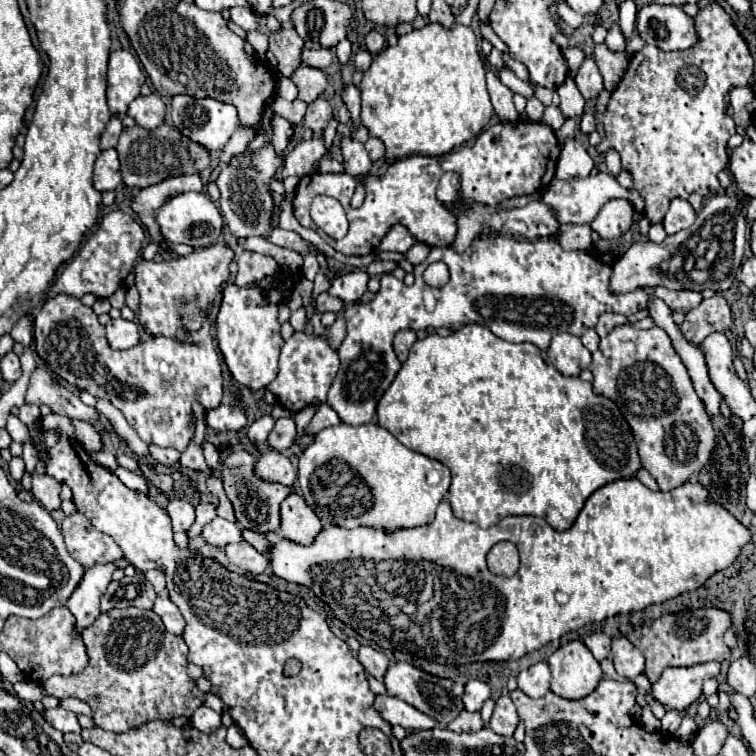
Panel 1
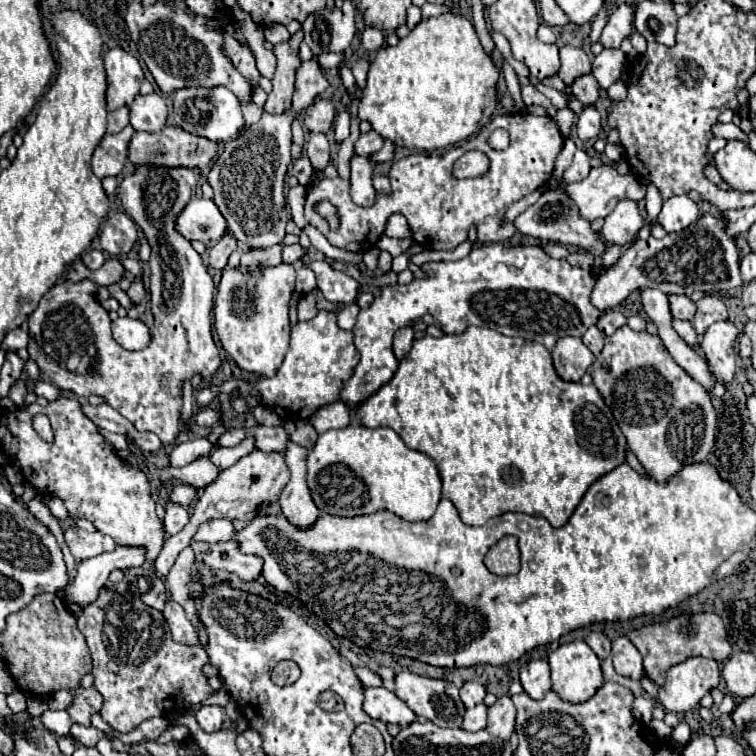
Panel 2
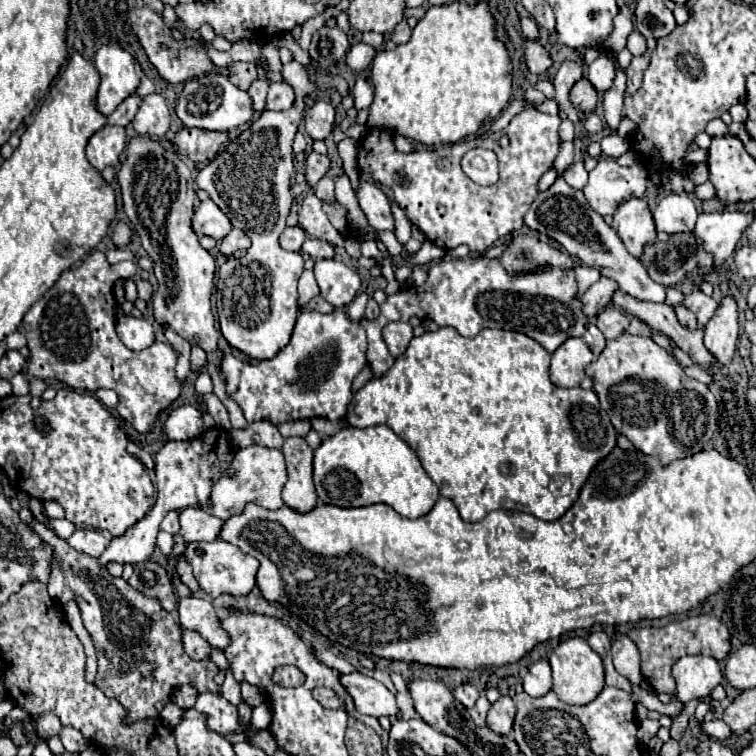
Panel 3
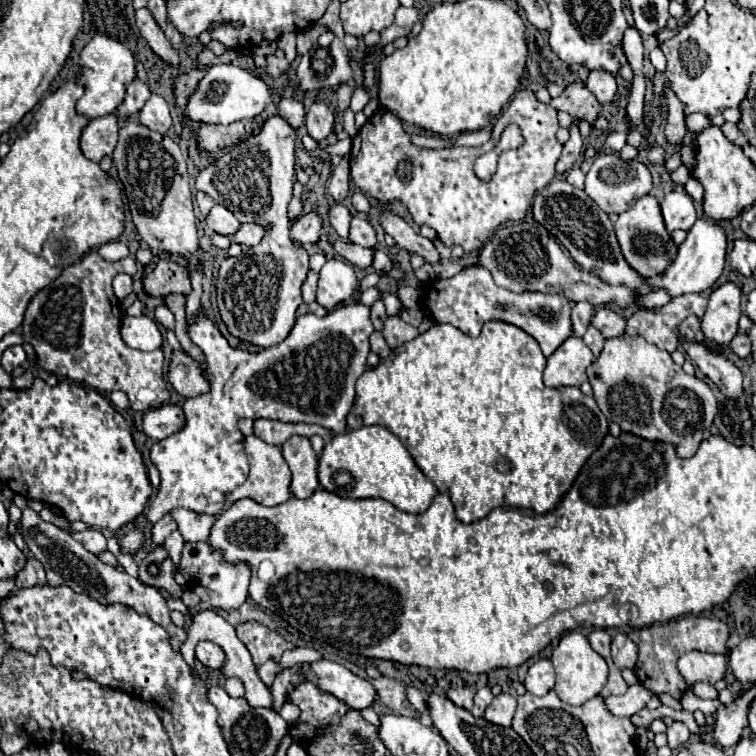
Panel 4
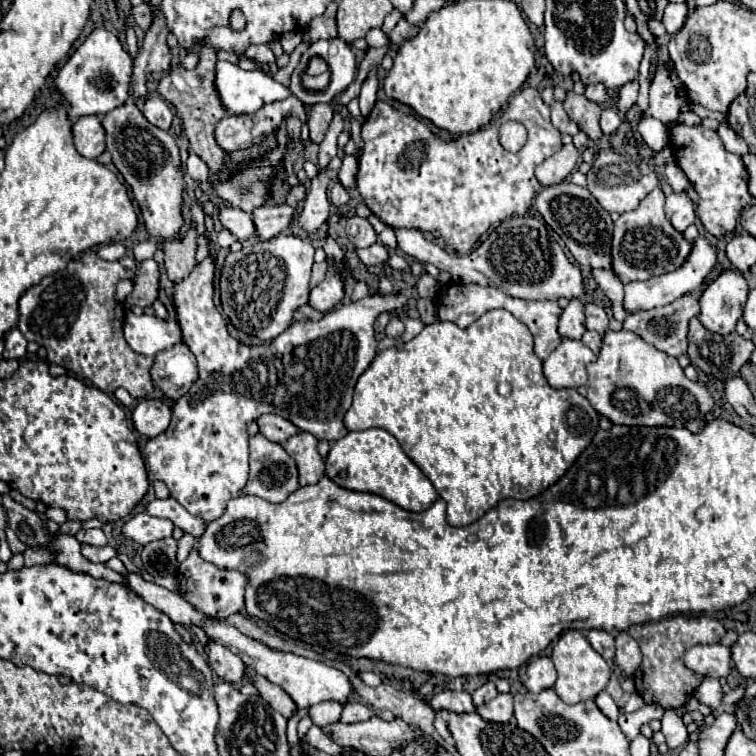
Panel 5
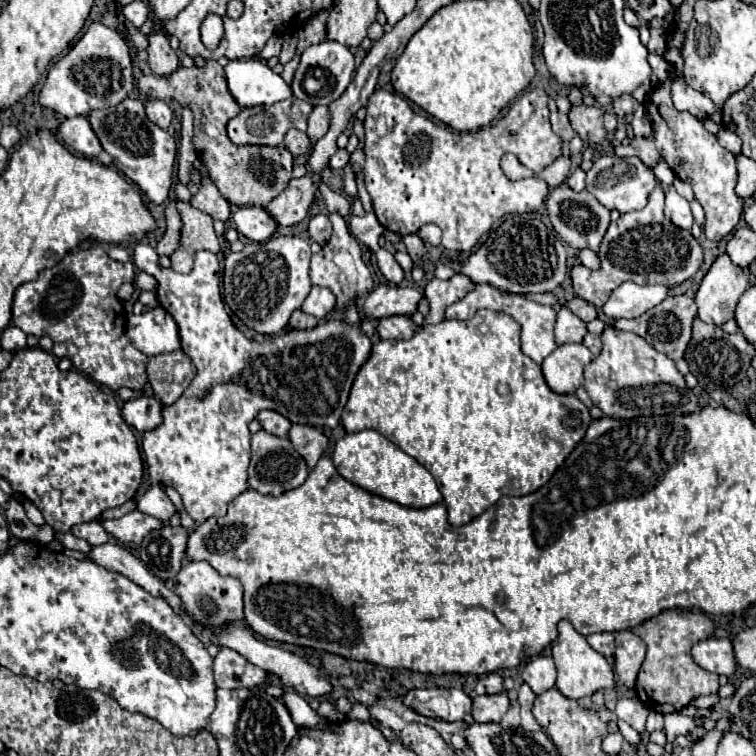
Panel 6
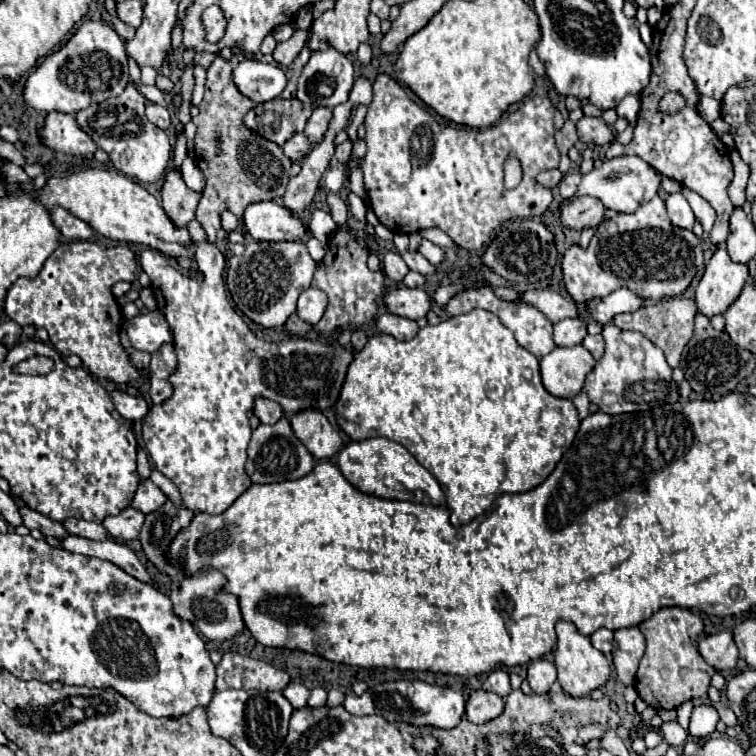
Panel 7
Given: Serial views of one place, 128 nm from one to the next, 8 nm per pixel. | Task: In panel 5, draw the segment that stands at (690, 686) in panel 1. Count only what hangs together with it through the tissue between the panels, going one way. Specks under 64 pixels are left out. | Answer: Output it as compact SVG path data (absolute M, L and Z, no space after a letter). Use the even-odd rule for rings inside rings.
M724 644L692 646L684 656L684 664L710 678L722 678L730 674L730 648Z

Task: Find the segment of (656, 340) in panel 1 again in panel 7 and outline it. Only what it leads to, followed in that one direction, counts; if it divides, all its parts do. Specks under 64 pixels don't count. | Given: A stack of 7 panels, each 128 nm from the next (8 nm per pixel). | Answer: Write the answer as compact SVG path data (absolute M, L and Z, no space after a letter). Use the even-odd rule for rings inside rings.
M612 322L604 326L602 332L606 340L606 350L602 360L586 376L584 392L590 402L594 402L602 412L622 414L622 412L644 412L648 408L678 402L678 384L672 380L672 368L668 366L660 348L656 348L642 332L620 330Z

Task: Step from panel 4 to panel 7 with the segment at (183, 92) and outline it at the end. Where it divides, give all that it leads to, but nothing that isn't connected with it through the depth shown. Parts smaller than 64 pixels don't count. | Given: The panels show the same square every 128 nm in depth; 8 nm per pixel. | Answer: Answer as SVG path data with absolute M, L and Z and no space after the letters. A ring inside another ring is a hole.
M234 52L230 60L216 56L206 74L206 92L200 104L200 114L194 118L194 124L198 126L194 160L206 178L206 186L196 210L196 220L204 226L211 243L216 241L217 232L220 230L220 216L224 210L230 210L242 220L246 206L262 200L282 198L290 178L290 158L284 156L282 148L262 138L258 132L244 128L242 118L256 104L248 100L232 80L232 68L240 60L246 60L242 52Z

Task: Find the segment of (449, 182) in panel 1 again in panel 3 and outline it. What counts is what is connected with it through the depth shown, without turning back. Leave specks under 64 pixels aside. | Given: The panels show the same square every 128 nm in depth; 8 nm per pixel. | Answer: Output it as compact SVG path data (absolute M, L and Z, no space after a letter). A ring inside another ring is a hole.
M472 148L462 158L462 170L472 180L488 186L494 184L494 178L498 178L498 160L492 150L484 148Z

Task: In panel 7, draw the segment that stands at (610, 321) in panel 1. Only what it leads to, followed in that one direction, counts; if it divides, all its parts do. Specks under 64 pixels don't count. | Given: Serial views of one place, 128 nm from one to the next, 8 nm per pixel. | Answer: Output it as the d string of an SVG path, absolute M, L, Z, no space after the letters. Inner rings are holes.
M526 290L526 292L520 292L518 300L514 300L514 302L532 304L532 308L540 310L554 324L564 318L578 318L580 316L580 310L574 300L560 296L552 290Z

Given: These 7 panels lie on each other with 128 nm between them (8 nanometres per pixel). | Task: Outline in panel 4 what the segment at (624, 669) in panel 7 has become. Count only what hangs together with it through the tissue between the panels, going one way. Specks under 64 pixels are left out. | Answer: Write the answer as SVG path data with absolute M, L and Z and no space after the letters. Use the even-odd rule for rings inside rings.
M616 634L612 638L612 660L618 668L634 668L638 660L638 648L626 634Z

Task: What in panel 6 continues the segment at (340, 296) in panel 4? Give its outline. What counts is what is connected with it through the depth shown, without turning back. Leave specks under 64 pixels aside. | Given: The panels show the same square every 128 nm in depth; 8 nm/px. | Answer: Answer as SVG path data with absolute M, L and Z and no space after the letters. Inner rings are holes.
M316 214L310 218L310 224L308 224L308 234L312 240L316 240L320 246L324 246L328 240L330 240L330 234L332 234L332 224L328 220L326 214ZM312 286L310 294L306 296L306 300L302 304L302 312L316 316L316 320L322 320L334 310L334 304L336 304L336 298L328 288Z

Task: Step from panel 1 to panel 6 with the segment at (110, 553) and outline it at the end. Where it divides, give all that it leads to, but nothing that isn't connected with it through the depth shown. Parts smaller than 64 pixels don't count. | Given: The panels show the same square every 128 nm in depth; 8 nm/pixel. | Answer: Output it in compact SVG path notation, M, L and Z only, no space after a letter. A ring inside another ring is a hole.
M82 522L70 528L70 532L82 540L86 540L88 544L96 546L96 544L106 544L108 542L108 534L104 532L100 522Z

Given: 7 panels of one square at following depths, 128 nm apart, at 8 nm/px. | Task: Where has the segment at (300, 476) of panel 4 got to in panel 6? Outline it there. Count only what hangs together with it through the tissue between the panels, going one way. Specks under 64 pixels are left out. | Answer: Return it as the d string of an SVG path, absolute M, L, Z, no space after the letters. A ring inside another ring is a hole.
M292 424L288 438L294 444L294 448L300 452L300 456L304 456L310 470L316 466L318 458L324 454L330 442L320 428L312 428L308 424Z

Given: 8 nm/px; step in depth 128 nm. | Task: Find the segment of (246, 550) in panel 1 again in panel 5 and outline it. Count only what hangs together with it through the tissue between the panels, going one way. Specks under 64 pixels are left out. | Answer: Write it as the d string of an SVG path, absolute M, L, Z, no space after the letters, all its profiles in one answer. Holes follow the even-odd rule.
M194 548L190 552L190 556L180 564L178 574L178 592L180 596L184 596L184 600L188 600L190 604L194 604L198 610L202 610L206 616L212 618L228 618L236 612L240 612L244 608L244 586L246 586L246 576L236 572L236 570L220 570L214 564L204 562L198 556L198 550Z

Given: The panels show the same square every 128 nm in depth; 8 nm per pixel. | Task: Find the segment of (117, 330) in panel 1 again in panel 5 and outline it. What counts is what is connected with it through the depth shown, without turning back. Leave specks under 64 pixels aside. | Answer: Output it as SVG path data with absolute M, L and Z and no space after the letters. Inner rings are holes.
M128 312L124 322L124 338L134 352L154 358L158 352L182 342L182 332L174 320L162 320L152 314L136 316Z

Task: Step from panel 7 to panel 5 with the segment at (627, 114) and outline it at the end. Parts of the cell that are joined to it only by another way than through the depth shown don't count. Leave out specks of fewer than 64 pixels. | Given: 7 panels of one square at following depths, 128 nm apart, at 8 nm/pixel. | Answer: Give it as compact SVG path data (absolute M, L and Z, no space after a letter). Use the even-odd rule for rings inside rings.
M628 82L624 88L620 88L618 92L618 102L616 102L616 108L620 112L626 112L630 110L634 104L636 104L636 96L638 96L638 84L636 82Z

